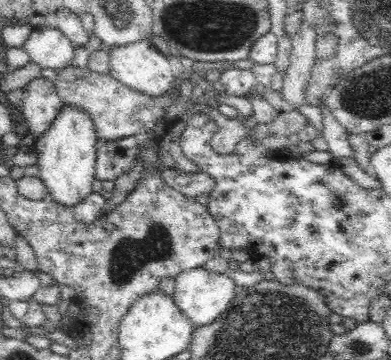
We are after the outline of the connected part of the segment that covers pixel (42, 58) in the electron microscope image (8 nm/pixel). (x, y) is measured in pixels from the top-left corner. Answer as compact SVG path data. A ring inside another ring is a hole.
M44 26L32 31L23 47L38 67L58 71L73 64L76 46L58 27Z

